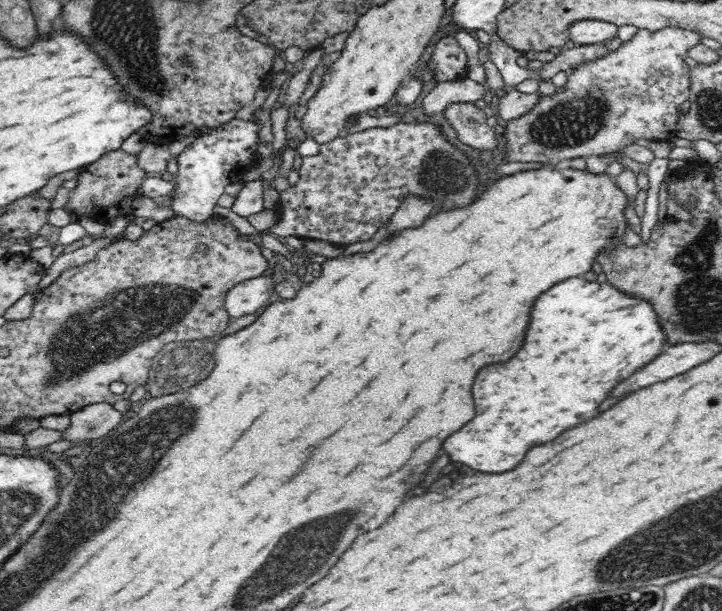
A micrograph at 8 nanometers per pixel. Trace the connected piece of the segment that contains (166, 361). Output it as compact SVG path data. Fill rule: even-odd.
M210 339L176 342L161 349L153 360L147 383L144 385L148 392L147 397L174 394L206 379L214 366L214 351L215 343Z

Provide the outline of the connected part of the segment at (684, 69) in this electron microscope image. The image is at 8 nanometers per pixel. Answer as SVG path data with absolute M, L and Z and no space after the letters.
M666 26L656 32L638 29L636 34L602 58L581 64L567 78L564 88L555 94L540 95L538 104L524 116L508 121L504 128L506 160L521 163L542 163L559 166L590 155L606 155L619 151L638 138L668 140L676 134L681 118L681 104L689 100L691 75L684 58L687 50L700 43L704 36L690 28Z

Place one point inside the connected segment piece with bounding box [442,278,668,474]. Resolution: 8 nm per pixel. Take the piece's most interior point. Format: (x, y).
(584, 337)

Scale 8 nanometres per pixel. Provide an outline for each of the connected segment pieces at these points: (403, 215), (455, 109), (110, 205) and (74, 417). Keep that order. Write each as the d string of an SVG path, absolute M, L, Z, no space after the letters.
M408 195L398 210L391 216L387 230L398 232L404 228L418 228L426 216L430 216L434 210L434 204L430 199L418 195Z
M460 102L446 106L444 118L456 131L458 140L484 153L498 148L493 128L487 124L488 112L480 110L472 102Z
M120 149L110 151L108 154L104 154L98 162L90 164L90 166L81 170L76 179L77 185L69 192L69 201L64 208L73 216L86 215L95 221L106 224L110 222L112 216L131 214L130 206L136 197L142 196L138 193L137 188L145 178L146 171L142 170L138 165L136 154L128 154Z
M100 402L83 406L70 414L70 425L63 431L63 440L97 440L115 429L125 415L116 411L113 404Z

